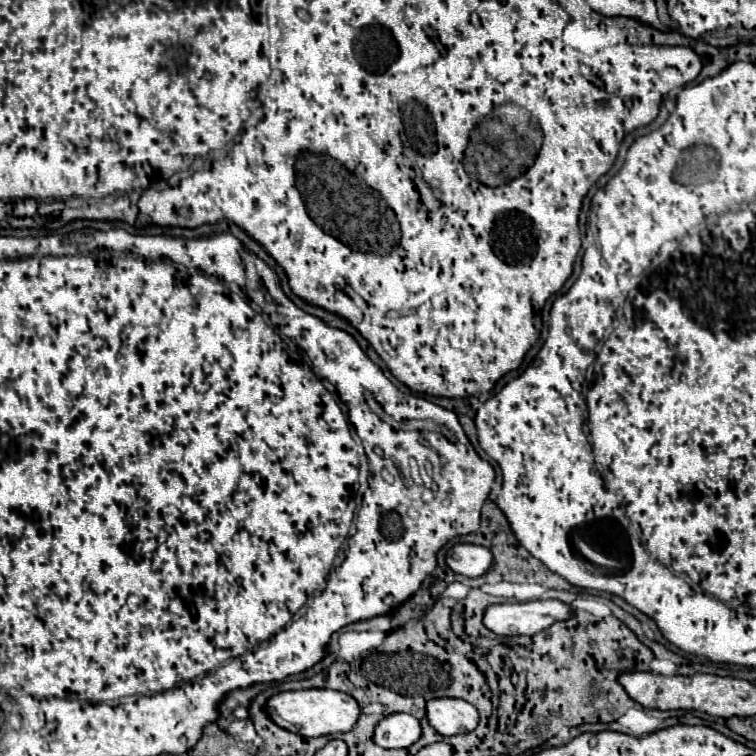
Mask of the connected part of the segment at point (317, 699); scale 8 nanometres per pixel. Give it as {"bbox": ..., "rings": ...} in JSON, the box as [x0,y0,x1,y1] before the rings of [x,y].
{"bbox":[268,690,362,736],"rings":[[[296,690],[296,692],[280,692],[268,700],[268,714],[270,718],[280,726],[286,728],[294,734],[300,736],[328,736],[328,734],[338,734],[338,732],[350,732],[354,724],[358,722],[358,716],[362,710],[358,708],[358,702],[338,690]]]}

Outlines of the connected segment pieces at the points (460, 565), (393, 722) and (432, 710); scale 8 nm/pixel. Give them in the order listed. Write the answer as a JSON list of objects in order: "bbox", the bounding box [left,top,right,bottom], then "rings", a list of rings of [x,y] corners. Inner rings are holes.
[{"bbox":[446,544,492,578],"rings":[[[456,544],[446,556],[446,564],[456,574],[462,574],[462,576],[468,576],[468,578],[478,578],[478,576],[484,576],[490,570],[492,552],[484,546]]]},{"bbox":[374,714,422,748],"rings":[[[390,714],[374,730],[374,742],[382,748],[408,748],[422,736],[422,726],[412,714]]]},{"bbox":[426,698,480,736],"rings":[[[458,698],[430,700],[426,710],[428,710],[430,724],[442,736],[456,736],[456,734],[472,732],[480,720],[478,710],[470,702],[464,702]]]}]

